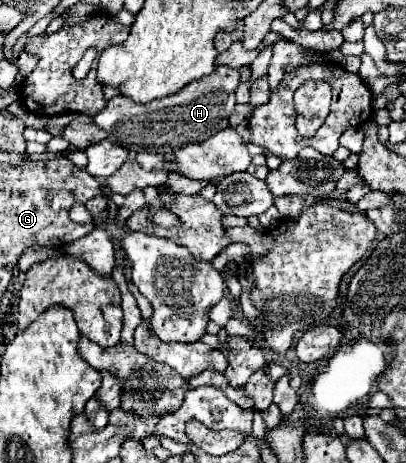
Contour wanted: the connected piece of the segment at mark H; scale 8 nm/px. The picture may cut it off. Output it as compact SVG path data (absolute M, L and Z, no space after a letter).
M218 66L204 80L196 80L182 88L178 94L164 100L154 100L148 104L134 104L126 96L114 96L108 100L106 108L90 116L98 128L102 128L114 144L120 144L126 150L134 152L160 152L166 154L166 148L182 148L186 144L198 144L208 136L228 128L228 118L236 106L234 92L240 84L242 68Z

